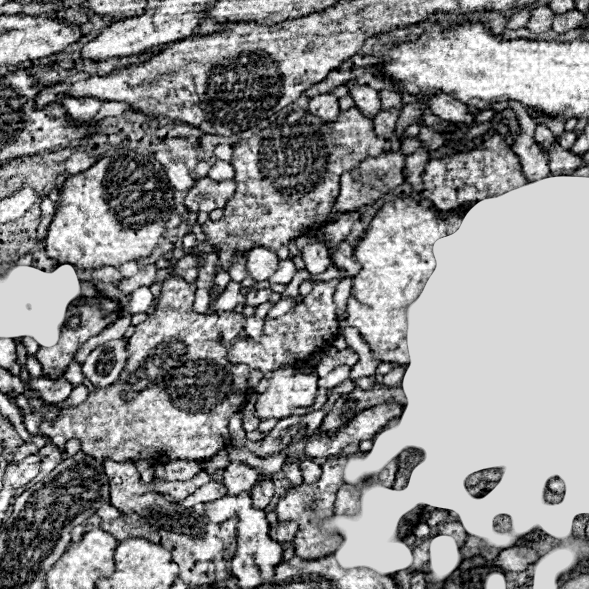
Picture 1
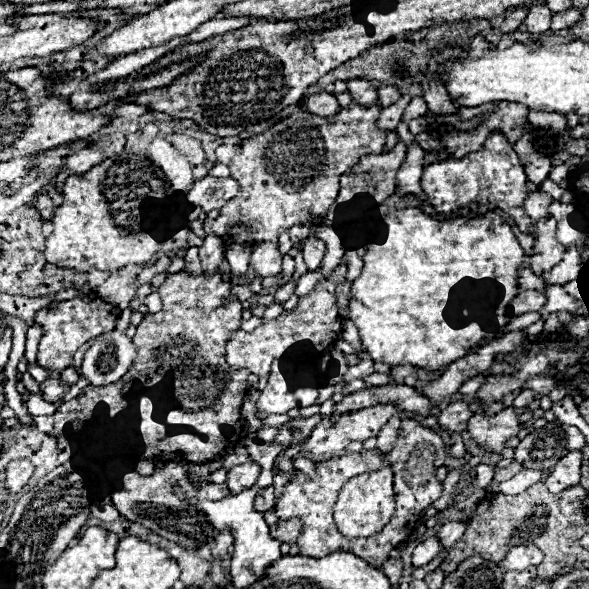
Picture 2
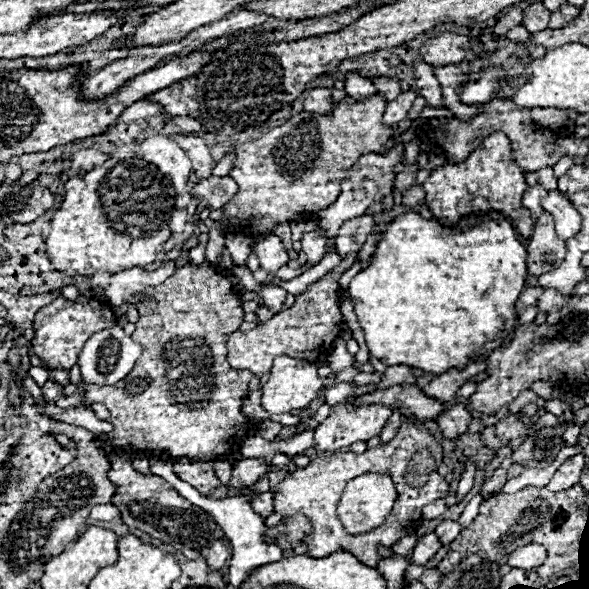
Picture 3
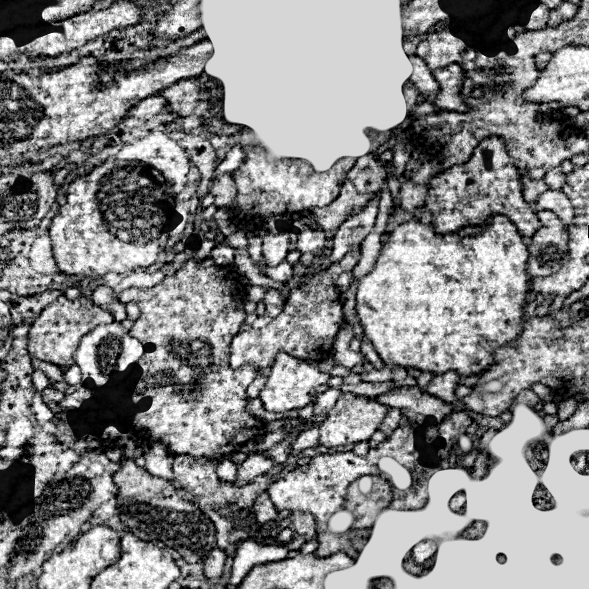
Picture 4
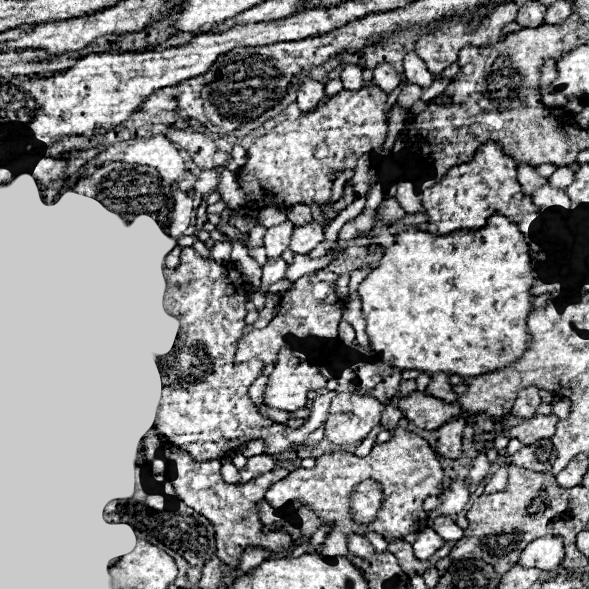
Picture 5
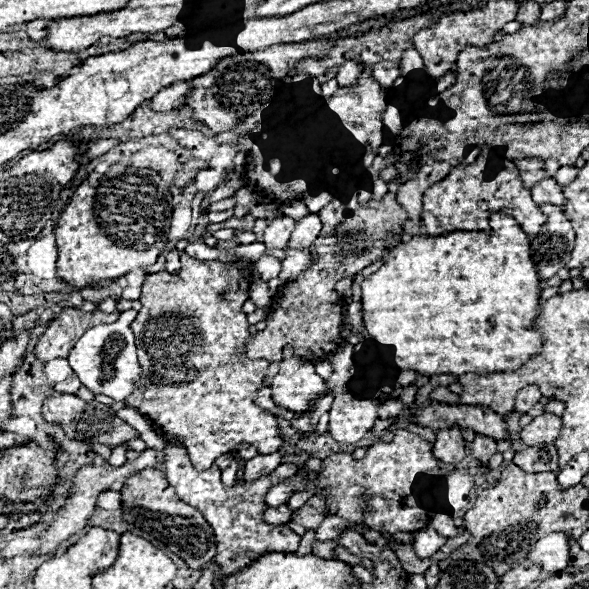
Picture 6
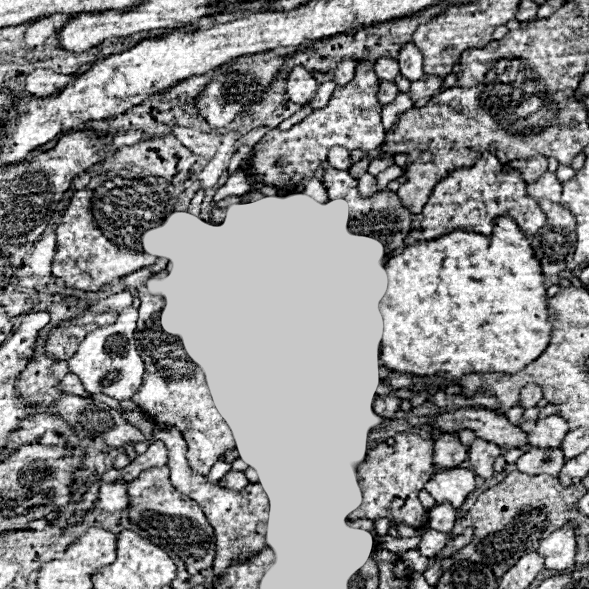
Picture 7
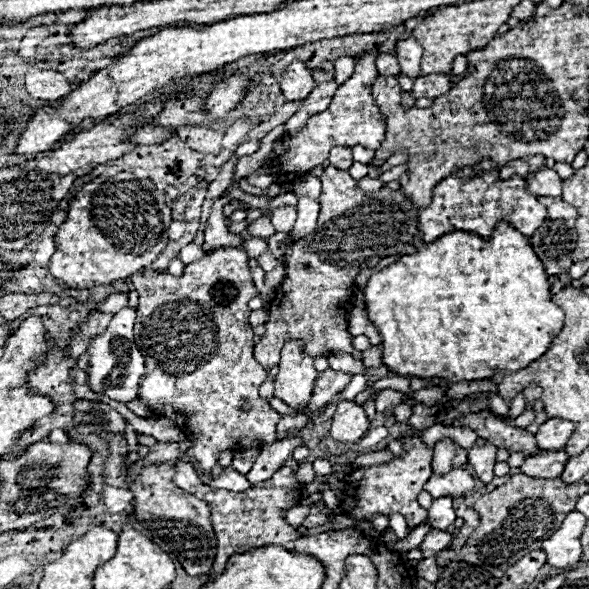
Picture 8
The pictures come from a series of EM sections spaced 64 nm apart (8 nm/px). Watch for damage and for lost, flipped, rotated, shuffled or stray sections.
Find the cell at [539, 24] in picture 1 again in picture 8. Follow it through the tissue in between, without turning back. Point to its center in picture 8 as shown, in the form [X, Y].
[525, 10]

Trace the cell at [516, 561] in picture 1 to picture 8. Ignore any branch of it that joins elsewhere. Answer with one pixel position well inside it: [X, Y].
[563, 548]

